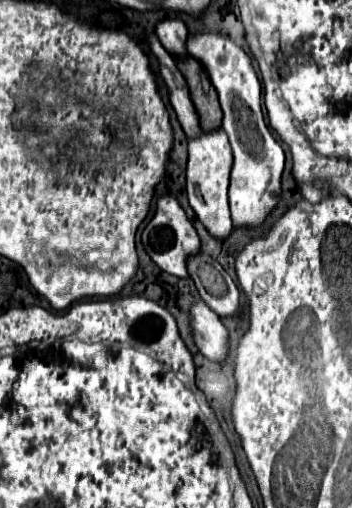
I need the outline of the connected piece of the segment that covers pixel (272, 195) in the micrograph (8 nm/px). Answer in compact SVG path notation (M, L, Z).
M204 31L194 37L188 37L186 47L192 57L198 57L198 61L206 65L206 73L210 81L214 81L224 111L222 129L226 131L234 151L234 167L230 175L228 193L234 229L256 229L280 203L284 149L264 123L262 87L252 67L252 59L230 37L224 37L220 33Z

